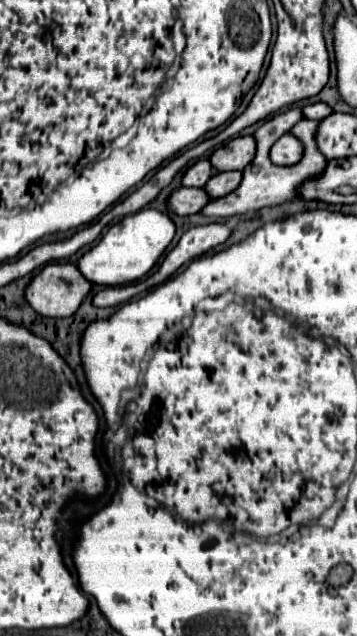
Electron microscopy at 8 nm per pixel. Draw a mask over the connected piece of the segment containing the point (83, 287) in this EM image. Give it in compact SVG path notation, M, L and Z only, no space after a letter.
M52 263L46 265L26 287L26 299L44 317L70 317L78 311L84 297L90 293L92 283L78 271L72 263Z

